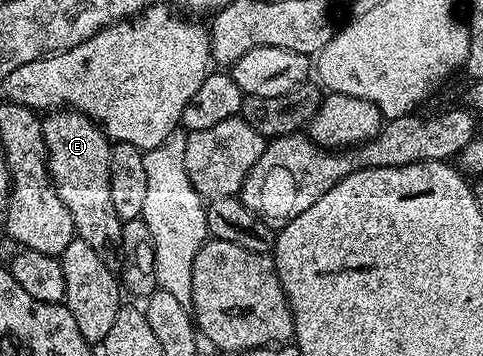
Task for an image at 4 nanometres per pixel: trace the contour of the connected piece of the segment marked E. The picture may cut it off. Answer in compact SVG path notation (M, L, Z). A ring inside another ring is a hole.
M52 110L43 117L42 138L48 175L52 177L58 198L66 202L70 218L74 218L77 237L86 246L94 246L102 257L119 253L124 225L118 218L118 210L114 210L114 202L110 202L108 159L112 144L104 129L84 112Z

